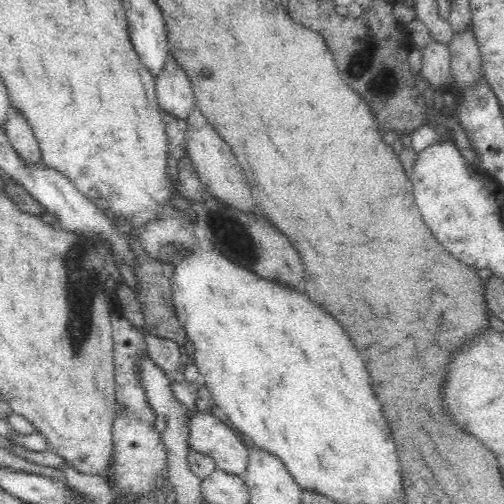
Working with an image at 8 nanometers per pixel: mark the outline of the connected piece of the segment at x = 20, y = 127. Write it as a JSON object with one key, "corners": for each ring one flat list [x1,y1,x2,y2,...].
{"corners":[[11,104,7,112,4,129,10,139,10,143,12,143,12,147,16,149,22,159,28,161,28,163,41,162,41,150,30,123]]}

